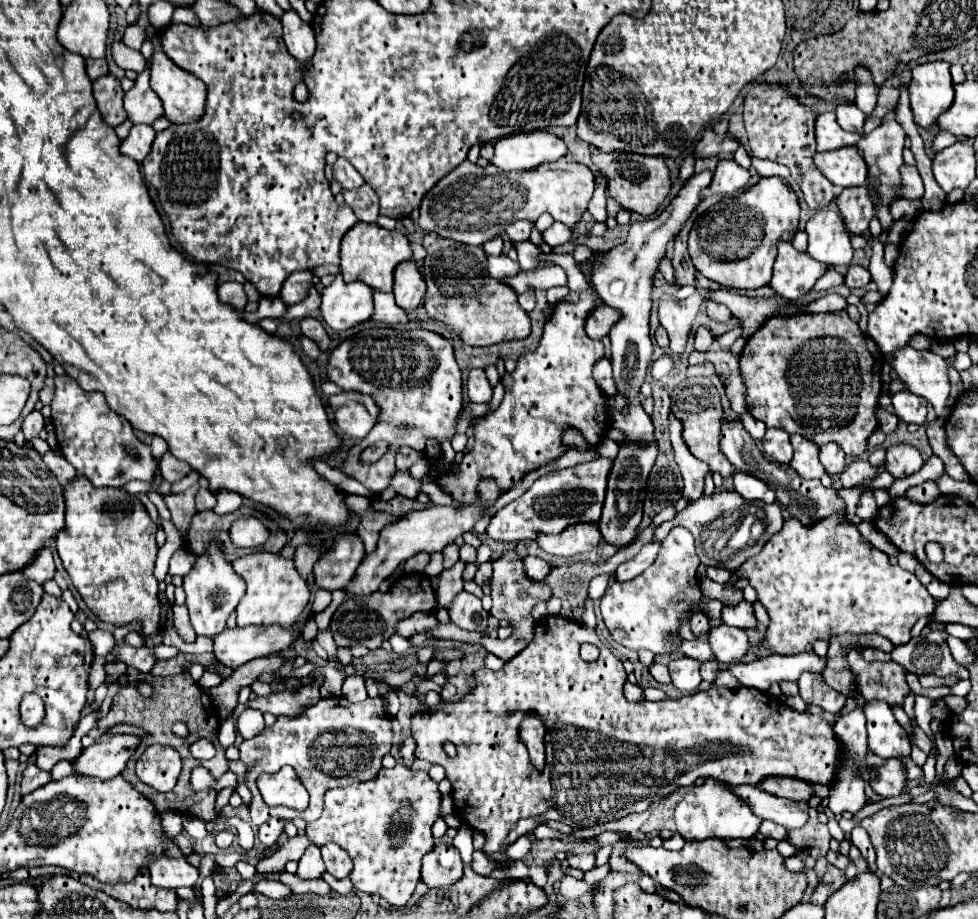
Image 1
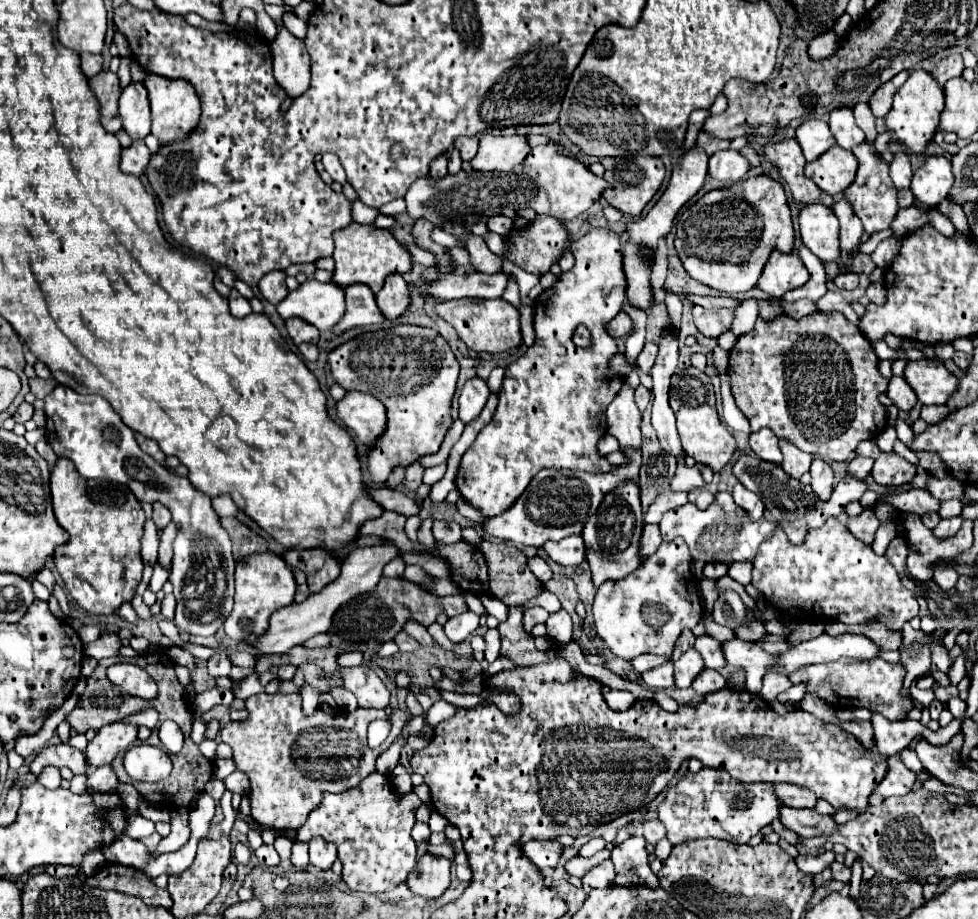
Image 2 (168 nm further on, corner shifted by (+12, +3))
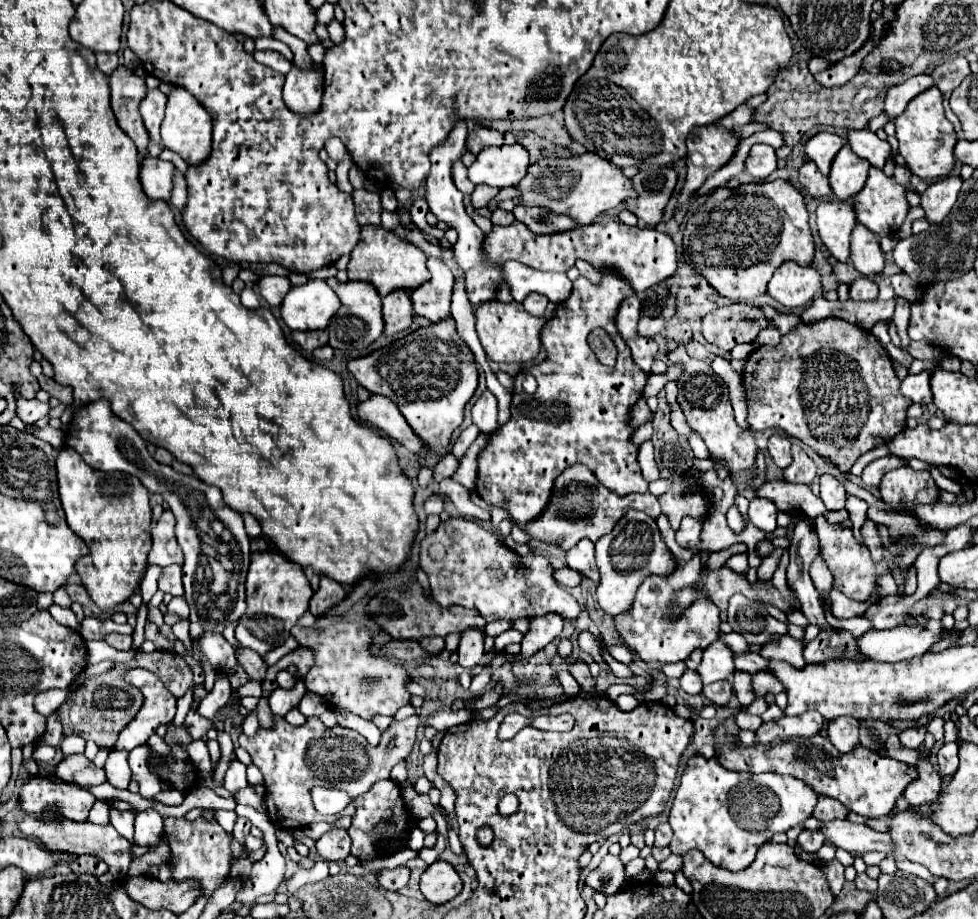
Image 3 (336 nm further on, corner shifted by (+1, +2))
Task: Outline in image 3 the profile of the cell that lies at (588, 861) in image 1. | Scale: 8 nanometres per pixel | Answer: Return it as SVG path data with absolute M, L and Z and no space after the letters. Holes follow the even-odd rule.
M606 855L598 869L586 877L586 885L604 895L616 895L626 883L630 883L630 879L624 873L624 863L614 855Z

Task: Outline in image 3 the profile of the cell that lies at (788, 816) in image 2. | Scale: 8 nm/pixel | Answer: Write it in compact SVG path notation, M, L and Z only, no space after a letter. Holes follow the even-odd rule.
M828 821L822 823L820 833L840 849L846 849L852 855L864 855L868 851L882 851L888 855L892 851L892 837L888 833L878 833L868 825L852 821Z

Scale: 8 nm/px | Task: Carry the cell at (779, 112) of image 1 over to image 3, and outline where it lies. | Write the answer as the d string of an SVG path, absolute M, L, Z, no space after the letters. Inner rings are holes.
M806 161L802 167L800 167L800 183L806 187L806 191L812 195L812 197L828 197L832 193L832 187L830 187L830 181L826 175L822 175L816 165L812 161Z

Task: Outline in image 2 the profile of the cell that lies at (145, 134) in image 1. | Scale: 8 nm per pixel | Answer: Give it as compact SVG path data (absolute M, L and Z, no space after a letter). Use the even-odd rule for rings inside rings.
M133 140L131 146L123 148L121 152L121 170L125 170L127 174L135 174L135 176L141 176L143 174L143 168L147 166L149 162L149 148L145 146L145 142L137 142Z

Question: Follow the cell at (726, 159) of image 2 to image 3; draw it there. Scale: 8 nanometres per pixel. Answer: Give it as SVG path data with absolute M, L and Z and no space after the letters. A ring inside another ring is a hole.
M758 143L750 149L750 155L746 159L746 169L756 179L768 179L776 171L776 163L778 163L778 157L774 147Z

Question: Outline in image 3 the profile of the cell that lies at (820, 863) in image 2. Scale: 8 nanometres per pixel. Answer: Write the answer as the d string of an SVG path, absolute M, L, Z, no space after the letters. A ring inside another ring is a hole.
M834 859L834 861L826 863L826 865L822 865L822 871L828 877L828 883L830 883L830 889L832 889L834 899L838 899L842 885L844 885L844 867L842 867L842 863Z

